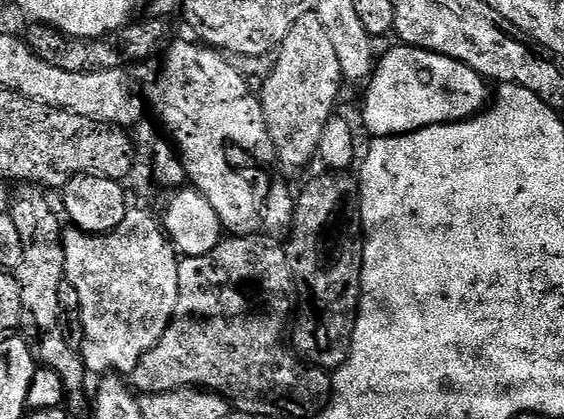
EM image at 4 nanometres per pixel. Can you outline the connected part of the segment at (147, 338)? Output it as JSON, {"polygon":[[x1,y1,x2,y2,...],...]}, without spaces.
{"polygon":[[135,208,128,209,125,220,121,220,119,227,108,234,64,229,63,246,65,281,77,288,81,300,81,320,85,323,81,347,84,364,92,375,103,376,108,372,119,376,134,375,141,356,159,343,177,308,180,259,175,246,158,217,155,219,149,211]]}

